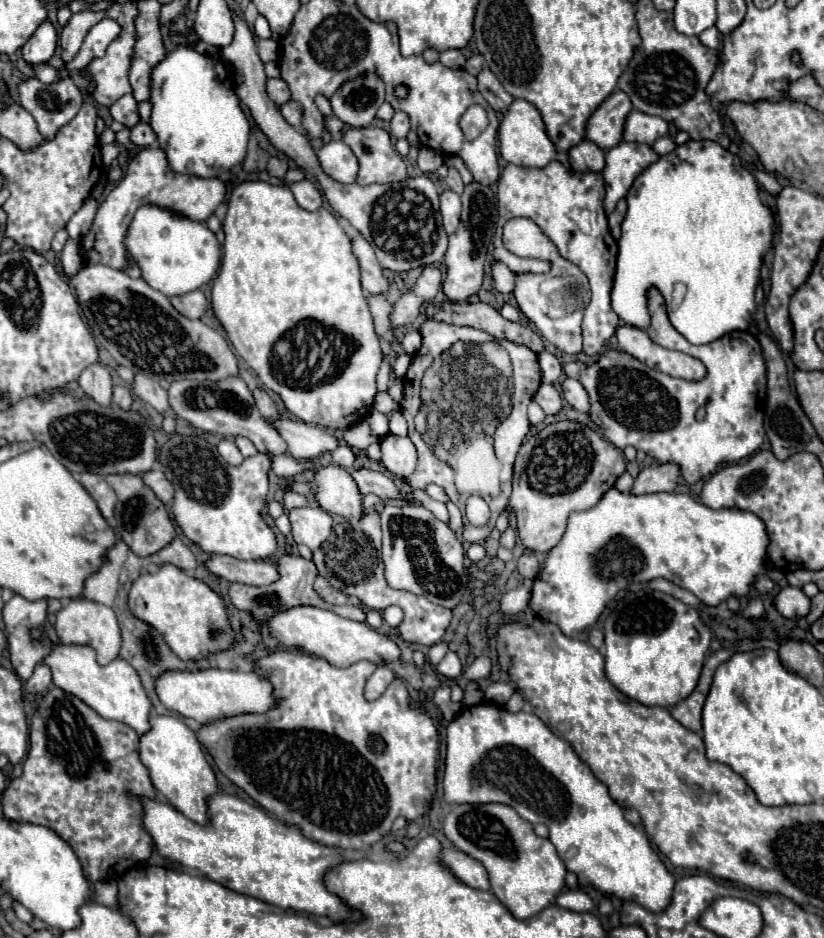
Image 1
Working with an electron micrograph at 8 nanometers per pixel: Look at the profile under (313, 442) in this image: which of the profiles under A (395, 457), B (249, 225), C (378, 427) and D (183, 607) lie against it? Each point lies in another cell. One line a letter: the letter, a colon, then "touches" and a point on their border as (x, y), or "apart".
A: apart
B: touches (310, 423)
C: apart
D: apart

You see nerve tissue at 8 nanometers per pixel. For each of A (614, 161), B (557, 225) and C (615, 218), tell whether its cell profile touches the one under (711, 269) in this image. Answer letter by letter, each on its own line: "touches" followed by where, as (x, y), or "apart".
A: touches (639, 173)
B: touches (612, 285)
C: touches (623, 219)

